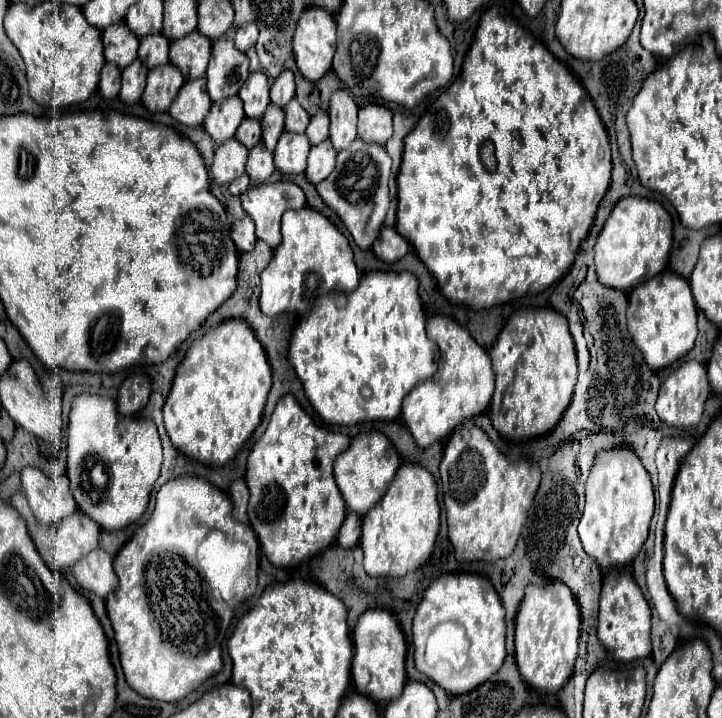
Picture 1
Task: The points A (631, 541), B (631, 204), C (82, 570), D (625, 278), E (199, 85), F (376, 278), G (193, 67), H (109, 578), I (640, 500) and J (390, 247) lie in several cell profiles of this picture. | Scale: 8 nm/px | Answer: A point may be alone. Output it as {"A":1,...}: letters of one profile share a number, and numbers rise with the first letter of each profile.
{"A":1,"B":2,"C":3,"D":2,"E":4,"F":5,"G":6,"H":3,"I":1,"J":7}

